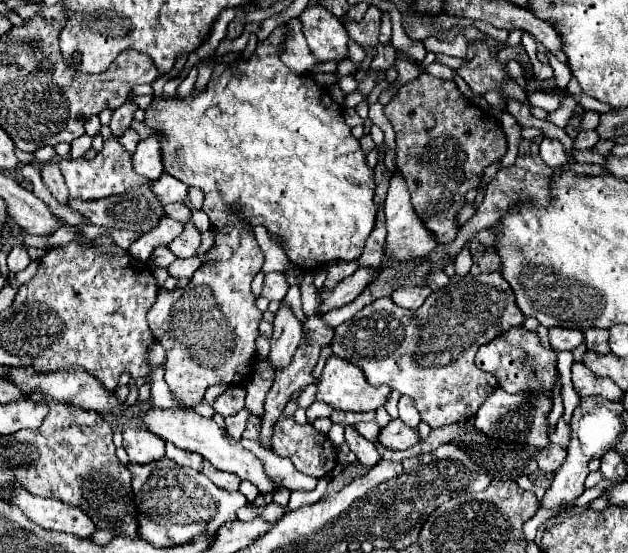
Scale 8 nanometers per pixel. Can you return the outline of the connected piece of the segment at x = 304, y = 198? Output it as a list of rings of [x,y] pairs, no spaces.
[[[286,25],[276,27],[268,39],[258,43],[258,49],[248,61],[240,61],[238,67],[228,67],[220,77],[210,79],[204,89],[194,87],[184,99],[176,95],[152,95],[152,103],[146,109],[144,123],[162,137],[160,151],[164,173],[188,187],[202,189],[202,211],[210,217],[210,229],[216,235],[208,259],[198,267],[190,283],[176,291],[160,289],[154,307],[148,311],[150,331],[168,351],[164,379],[172,395],[184,407],[198,405],[206,389],[214,383],[242,385],[250,375],[250,361],[256,353],[254,343],[260,337],[260,311],[248,287],[264,263],[251,225],[264,225],[274,237],[282,239],[288,261],[302,271],[338,261],[358,261],[364,241],[374,229],[378,211],[374,203],[374,173],[366,165],[360,143],[344,123],[342,107],[324,87],[316,85],[312,75],[300,75],[280,61],[286,31]]]

